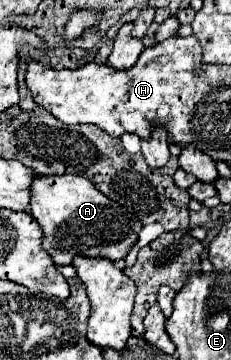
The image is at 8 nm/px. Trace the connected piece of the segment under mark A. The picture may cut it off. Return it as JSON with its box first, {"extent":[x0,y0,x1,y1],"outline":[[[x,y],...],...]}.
{"extent":[30,176,142,266],"outline":[[[38,176],[30,186],[30,194],[30,212],[44,232],[42,246],[58,266],[72,264],[76,256],[118,262],[126,258],[142,230],[140,220],[130,210],[106,198],[84,176]]]}

